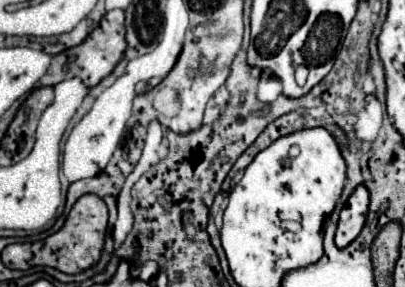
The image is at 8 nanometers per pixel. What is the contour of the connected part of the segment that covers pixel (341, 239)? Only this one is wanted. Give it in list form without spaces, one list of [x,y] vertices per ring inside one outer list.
[[[358,185],[340,213],[340,221],[338,221],[338,229],[336,229],[336,247],[338,249],[344,249],[358,237],[358,233],[362,231],[364,221],[366,221],[366,211],[368,211],[368,191],[366,191],[366,187]]]

